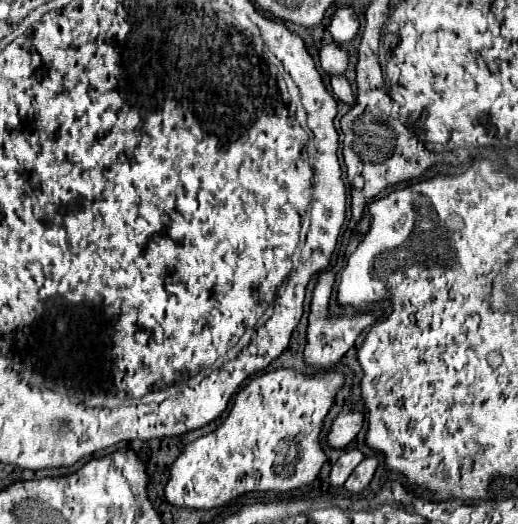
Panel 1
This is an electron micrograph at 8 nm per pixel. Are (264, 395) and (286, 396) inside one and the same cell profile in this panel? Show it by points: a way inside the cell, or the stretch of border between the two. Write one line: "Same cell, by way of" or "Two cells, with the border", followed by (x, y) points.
Same cell, by way of (275, 395)

